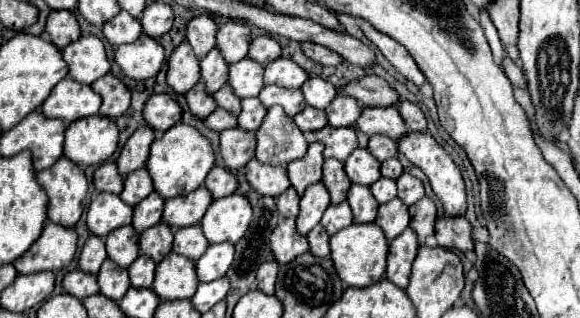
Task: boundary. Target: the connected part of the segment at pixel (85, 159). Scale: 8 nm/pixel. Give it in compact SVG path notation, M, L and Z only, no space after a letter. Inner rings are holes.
M92 115L70 123L64 133L64 157L78 167L104 163L118 147L118 127L114 121Z

